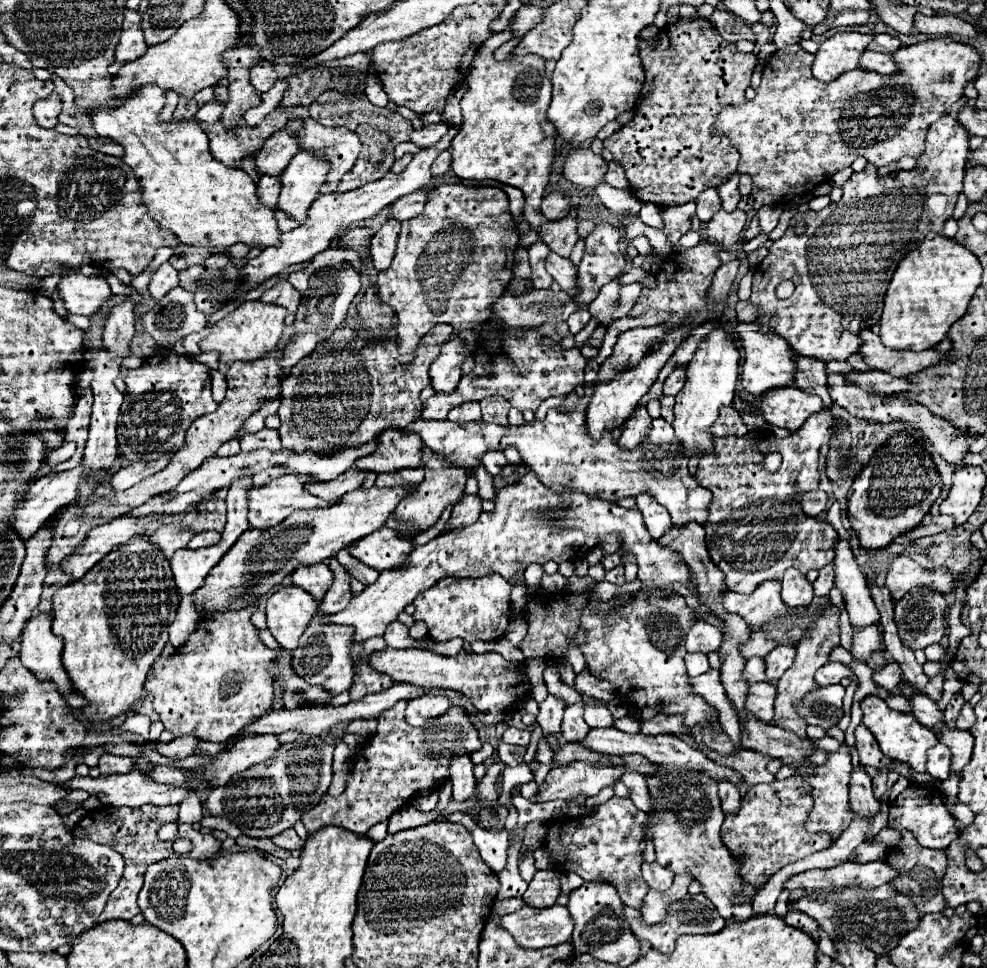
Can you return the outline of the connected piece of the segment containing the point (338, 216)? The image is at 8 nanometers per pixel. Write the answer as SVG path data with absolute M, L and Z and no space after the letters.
M450 126L450 132L446 132L440 138L438 144L434 144L430 148L422 148L418 154L414 154L412 162L400 174L388 172L388 176L384 176L382 180L364 184L362 188L352 190L352 192L346 192L346 194L322 194L312 204L312 208L308 210L308 220L302 226L298 226L296 230L282 234L282 246L280 248L266 248L264 252L260 252L260 256L256 256L254 260L248 260L248 264L244 266L244 284L240 286L240 292L252 290L254 286L262 284L264 280L268 280L268 278L284 272L284 268L288 268L288 266L294 266L294 264L312 260L318 252L324 252L326 248L330 248L330 242L332 242L332 238L334 238L334 234L338 230L346 230L352 222L374 218L384 206L392 204L396 198L406 196L406 194L412 194L412 192L428 186L430 180L432 180L432 176L430 176L430 164L436 160L436 156L442 150L446 150L450 146L452 138L458 134L458 128L460 126Z

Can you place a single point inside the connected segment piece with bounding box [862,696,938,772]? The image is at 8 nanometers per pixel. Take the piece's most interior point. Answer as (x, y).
(900, 737)

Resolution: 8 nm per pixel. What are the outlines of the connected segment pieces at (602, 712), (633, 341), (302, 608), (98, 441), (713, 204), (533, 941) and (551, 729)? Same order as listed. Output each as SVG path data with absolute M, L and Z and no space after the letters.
M594 700L584 704L584 720L592 726L592 728L608 728L614 724L614 718L610 714L610 710L606 708L604 702Z
M660 326L634 328L634 330L624 332L614 346L614 354L602 364L602 368L598 372L598 380L612 378L616 372L630 368L632 364L638 364L646 356L648 348L654 348L656 340L662 334L664 334L664 328L660 328Z
M298 586L280 588L266 602L268 630L284 650L294 650L316 610L318 602L312 594Z
M88 349L83 357L84 368L88 368L94 372L92 378L92 392L94 392L94 406L92 406L92 420L90 420L90 436L84 448L84 458L82 462L88 464L88 468L92 468L94 472L110 472L116 464L116 456L118 456L118 444L116 444L116 422L118 422L118 412L120 412L120 404L122 404L122 394L116 390L114 380L120 374L120 358L110 358L107 350Z
M706 188L698 198L696 198L696 216L700 222L708 222L718 210L720 210L720 196L716 188Z
M558 904L542 910L522 906L520 910L502 916L500 926L508 930L522 948L546 948L568 942L574 930L568 908Z
M548 696L542 704L540 704L540 712L538 712L538 726L542 728L542 734L544 736L560 736L560 724L562 724L562 716L564 716L564 702L554 698L554 696Z

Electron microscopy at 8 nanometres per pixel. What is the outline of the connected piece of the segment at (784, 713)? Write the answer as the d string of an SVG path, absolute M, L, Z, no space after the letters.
M828 604L824 608L824 614L818 616L808 632L802 634L802 638L796 644L796 660L794 664L784 672L784 676L778 680L778 696L776 696L776 716L774 716L774 724L790 730L794 734L798 734L800 738L806 736L806 722L802 716L798 716L796 712L796 704L816 688L816 680L814 674L818 668L822 668L824 664L830 662L830 652L840 646L840 608L834 604Z

